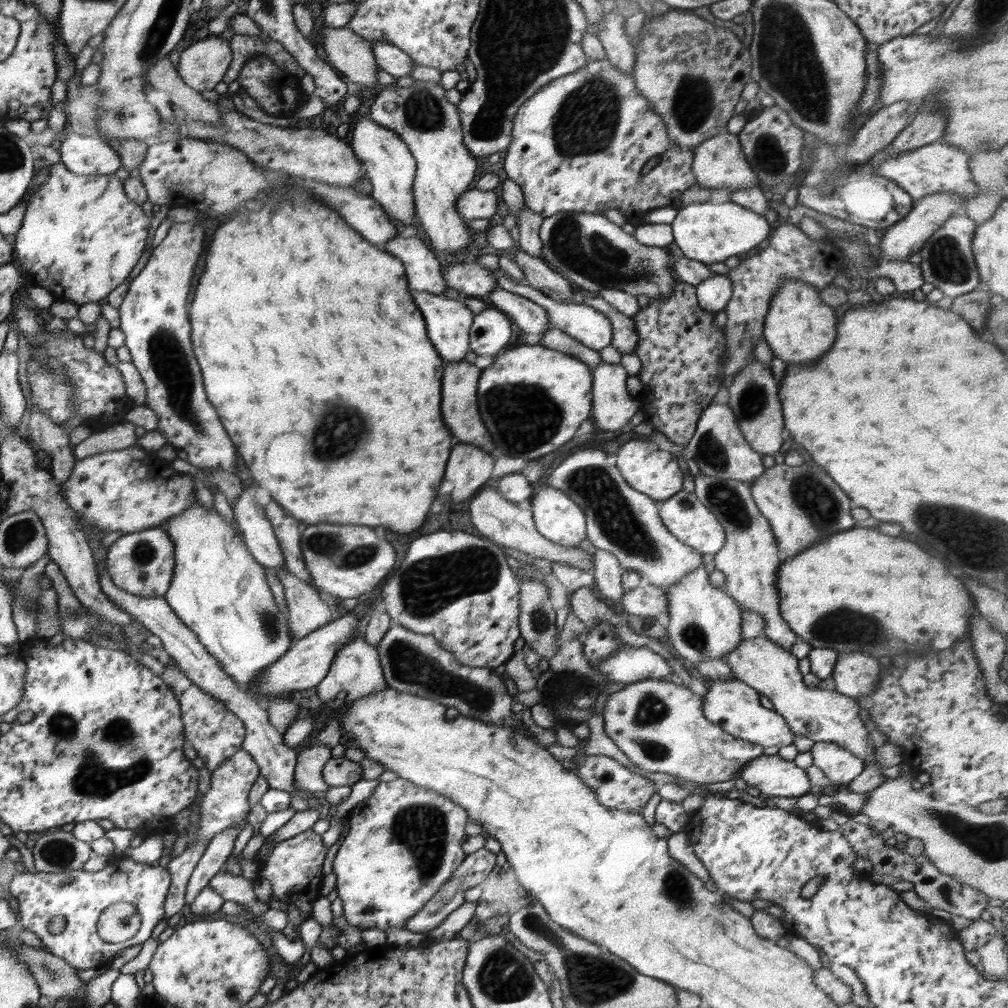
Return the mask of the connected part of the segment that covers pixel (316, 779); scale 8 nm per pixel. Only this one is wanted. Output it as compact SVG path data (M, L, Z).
M311 743L306 749L297 754L294 785L300 792L326 791L330 785L322 779L324 764L332 758L331 749L326 744Z

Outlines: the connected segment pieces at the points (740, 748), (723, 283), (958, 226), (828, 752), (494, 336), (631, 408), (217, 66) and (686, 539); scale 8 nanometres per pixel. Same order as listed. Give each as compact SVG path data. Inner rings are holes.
M656 678L640 680L626 684L621 690L608 696L602 713L605 722L604 733L619 746L636 768L644 772L664 772L678 780L699 784L714 784L736 779L748 762L763 754L764 747L724 732L722 728L704 717L703 705L704 698L694 694L684 684L677 685Z
M712 274L696 286L696 296L704 312L716 315L728 304L732 294L732 282L724 274Z
M954 215L944 221L944 224L935 230L922 245L919 267L925 282L939 288L944 296L956 298L976 288L980 282L975 258L972 252L972 239L974 238L976 222L967 215Z
M815 742L809 751L814 766L833 783L850 784L864 770L865 762L861 758L834 742Z
M488 305L480 314L474 315L469 330L470 351L477 355L495 357L503 352L512 338L512 326L507 315Z
M598 362L592 369L592 421L602 430L617 432L630 425L632 416L643 409L628 393L628 373L621 364Z
M199 35L199 41L192 43L180 55L177 65L177 74L181 80L190 88L199 93L204 90L212 90L217 84L223 82L224 76L231 63L232 49L229 41L221 36Z
M682 490L670 499L659 502L659 515L666 529L680 542L691 546L702 555L716 555L726 542L724 527L716 520L713 512L702 505L702 502L693 493Z

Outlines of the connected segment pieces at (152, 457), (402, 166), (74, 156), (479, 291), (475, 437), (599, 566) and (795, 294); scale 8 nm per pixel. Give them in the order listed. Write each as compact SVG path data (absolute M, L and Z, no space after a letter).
M136 445L77 460L61 488L66 505L80 520L88 520L98 530L123 535L163 526L168 518L198 503L195 480L188 473L176 472L154 452Z
M362 116L356 122L352 134L351 147L354 154L363 164L365 175L371 179L374 197L385 209L385 214L408 227L408 233L413 233L415 224L419 223L414 204L414 176L416 161L411 155L407 144L394 132L374 122L370 116Z
M68 131L59 148L60 163L80 176L114 174L122 166L118 153L98 137L85 137Z
M479 261L448 264L442 273L446 285L468 297L487 299L490 292L498 287L496 275L490 273Z
M464 359L454 364L445 366L444 378L442 378L442 420L448 426L450 434L458 440L456 443L471 444L484 453L491 454L495 444L482 423L480 412L478 412L476 393L478 390L478 379L482 370L476 365L466 362Z
M597 549L594 556L592 574L598 590L604 597L620 603L622 596L624 596L624 589L621 585L624 570L619 566L619 561L611 552Z
M790 280L784 282L770 300L770 310L766 314L763 326L763 338L768 342L773 356L786 364L816 364L836 340L837 312L820 300L819 291L806 282Z

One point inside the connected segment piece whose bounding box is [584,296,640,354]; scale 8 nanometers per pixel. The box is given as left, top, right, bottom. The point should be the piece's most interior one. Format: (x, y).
(625, 339)

